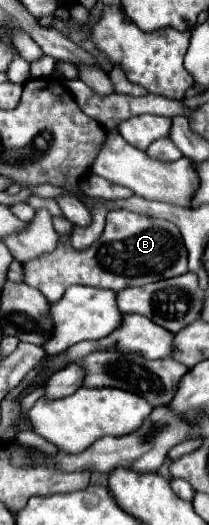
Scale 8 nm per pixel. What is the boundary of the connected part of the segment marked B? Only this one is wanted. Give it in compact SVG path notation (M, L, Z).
M114 210L106 216L104 234L88 250L74 250L68 242L68 236L62 236L56 252L24 264L24 282L40 290L48 302L56 302L64 290L74 284L118 292L128 286L144 286L180 276L188 272L186 262L188 254L176 224L130 210Z

